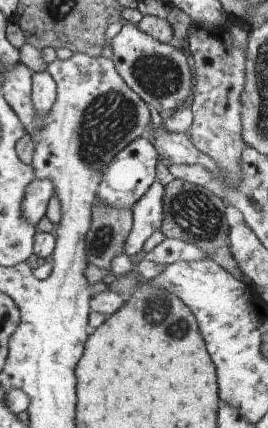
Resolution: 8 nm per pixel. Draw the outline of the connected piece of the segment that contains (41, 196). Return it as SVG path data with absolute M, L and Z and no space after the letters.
M49 179L34 180L29 183L22 202L23 218L34 227L46 215L49 199L54 195Z

